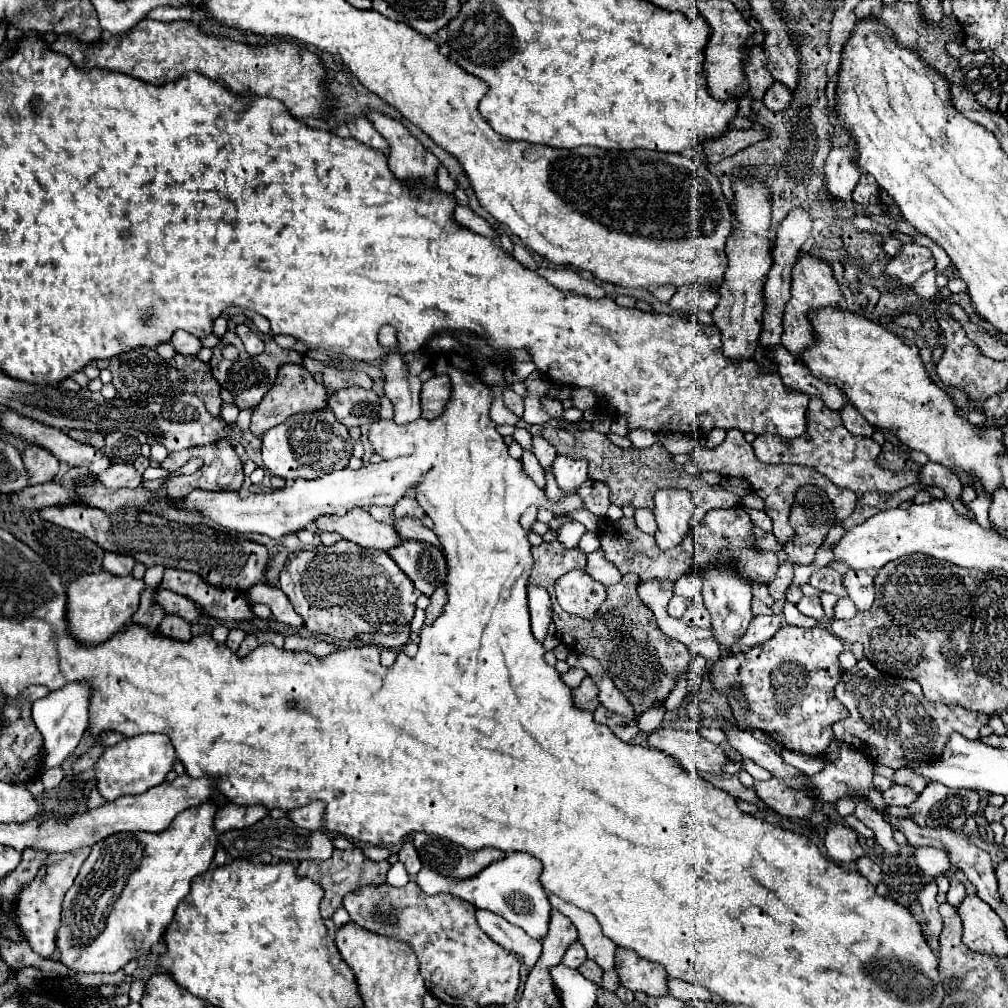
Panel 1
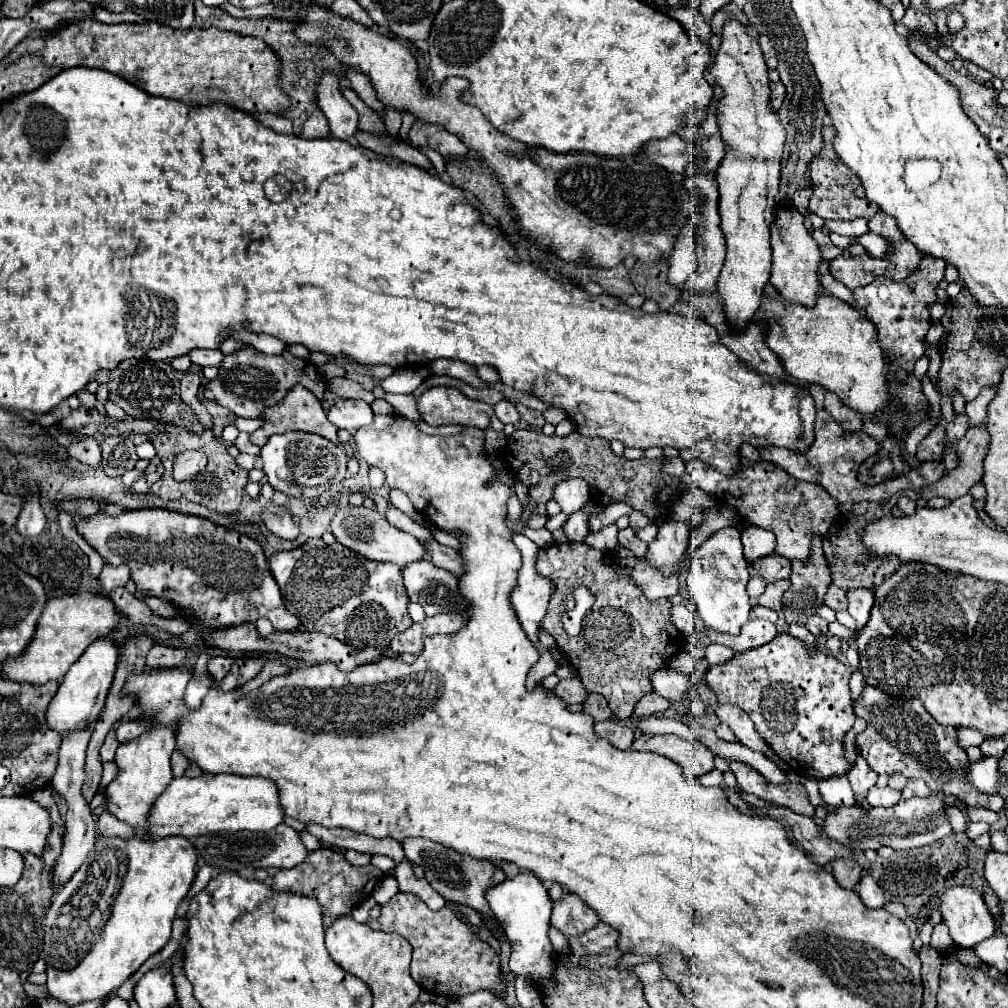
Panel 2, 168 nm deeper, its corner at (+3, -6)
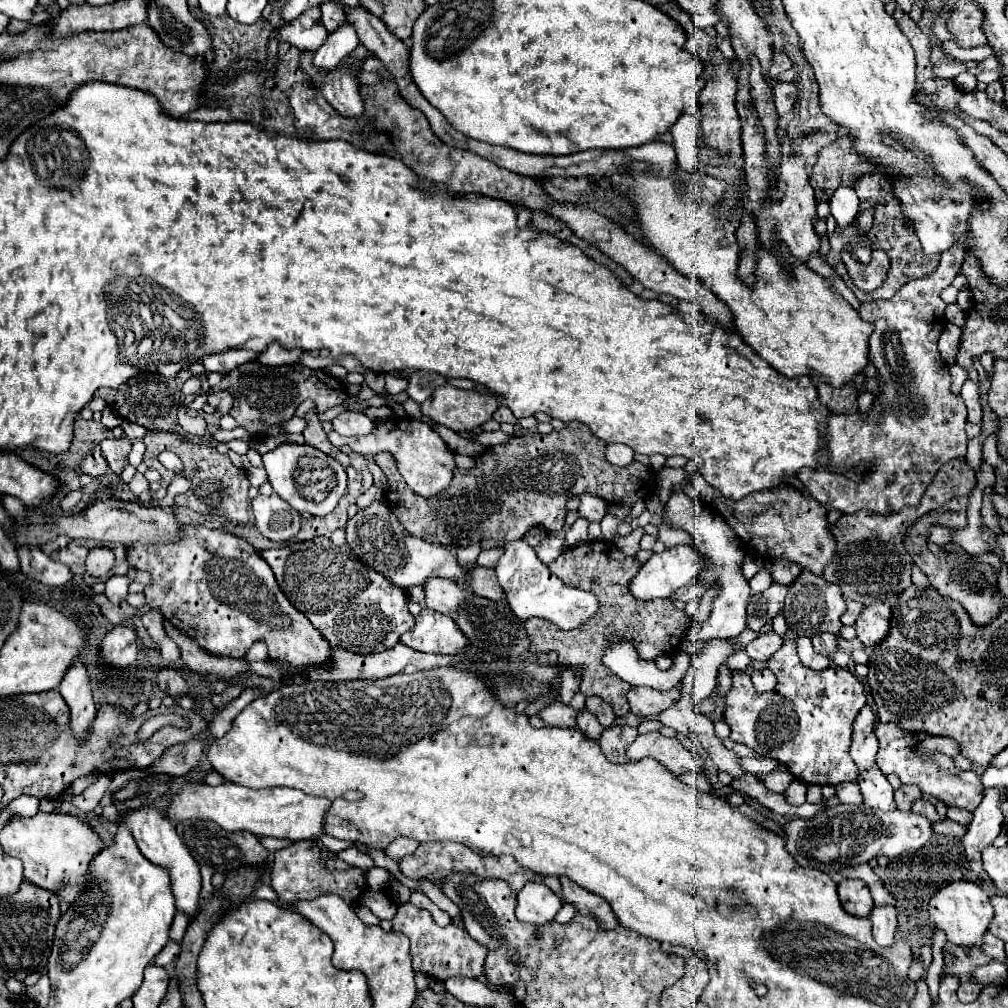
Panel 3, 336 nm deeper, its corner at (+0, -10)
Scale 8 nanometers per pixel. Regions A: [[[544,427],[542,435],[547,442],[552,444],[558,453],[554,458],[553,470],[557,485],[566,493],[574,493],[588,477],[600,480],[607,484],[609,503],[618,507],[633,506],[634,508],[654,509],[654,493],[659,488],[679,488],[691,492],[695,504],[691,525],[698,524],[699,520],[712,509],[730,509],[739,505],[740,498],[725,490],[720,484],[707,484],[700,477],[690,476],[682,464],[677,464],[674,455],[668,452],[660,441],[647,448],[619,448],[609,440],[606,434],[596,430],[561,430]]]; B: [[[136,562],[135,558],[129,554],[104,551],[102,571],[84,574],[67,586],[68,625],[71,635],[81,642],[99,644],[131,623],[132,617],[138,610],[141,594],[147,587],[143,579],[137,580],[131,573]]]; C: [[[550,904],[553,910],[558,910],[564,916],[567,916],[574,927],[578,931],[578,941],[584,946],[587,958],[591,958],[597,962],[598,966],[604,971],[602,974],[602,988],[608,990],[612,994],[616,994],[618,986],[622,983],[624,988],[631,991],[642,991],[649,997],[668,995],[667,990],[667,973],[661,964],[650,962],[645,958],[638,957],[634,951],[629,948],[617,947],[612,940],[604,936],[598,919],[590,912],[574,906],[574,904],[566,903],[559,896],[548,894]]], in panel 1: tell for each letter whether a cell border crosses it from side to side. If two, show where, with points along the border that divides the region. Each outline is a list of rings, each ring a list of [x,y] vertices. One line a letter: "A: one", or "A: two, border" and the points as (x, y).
A: two, border (558, 454), (578, 459), (583, 458), (586, 461), (587, 474), (589, 476)
B: two, border (103, 570), (116, 575), (130, 573)
C: two, border (617, 947), (614, 953), (614, 968), (620, 983)

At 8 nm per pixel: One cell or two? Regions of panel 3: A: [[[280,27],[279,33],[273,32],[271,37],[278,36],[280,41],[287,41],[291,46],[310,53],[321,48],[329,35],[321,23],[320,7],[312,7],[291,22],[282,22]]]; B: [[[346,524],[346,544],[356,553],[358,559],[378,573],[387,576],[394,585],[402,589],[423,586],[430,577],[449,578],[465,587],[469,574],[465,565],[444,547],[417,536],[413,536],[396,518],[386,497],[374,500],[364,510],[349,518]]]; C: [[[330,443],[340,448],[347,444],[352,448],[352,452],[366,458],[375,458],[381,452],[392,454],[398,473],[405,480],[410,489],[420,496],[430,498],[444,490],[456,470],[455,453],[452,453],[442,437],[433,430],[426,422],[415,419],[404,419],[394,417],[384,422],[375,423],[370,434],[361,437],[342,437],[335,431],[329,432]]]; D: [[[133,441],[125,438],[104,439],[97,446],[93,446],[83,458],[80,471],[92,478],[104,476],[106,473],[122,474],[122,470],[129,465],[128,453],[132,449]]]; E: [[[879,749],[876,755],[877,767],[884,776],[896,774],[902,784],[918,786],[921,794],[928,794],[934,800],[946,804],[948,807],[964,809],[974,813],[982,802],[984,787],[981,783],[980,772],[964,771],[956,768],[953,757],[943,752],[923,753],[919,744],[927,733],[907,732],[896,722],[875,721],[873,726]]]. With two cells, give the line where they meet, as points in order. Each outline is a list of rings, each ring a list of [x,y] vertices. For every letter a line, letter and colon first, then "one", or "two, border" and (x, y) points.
A: one
B: one
C: one
D: two, border (99, 444), (101, 454), (109, 471)
E: one

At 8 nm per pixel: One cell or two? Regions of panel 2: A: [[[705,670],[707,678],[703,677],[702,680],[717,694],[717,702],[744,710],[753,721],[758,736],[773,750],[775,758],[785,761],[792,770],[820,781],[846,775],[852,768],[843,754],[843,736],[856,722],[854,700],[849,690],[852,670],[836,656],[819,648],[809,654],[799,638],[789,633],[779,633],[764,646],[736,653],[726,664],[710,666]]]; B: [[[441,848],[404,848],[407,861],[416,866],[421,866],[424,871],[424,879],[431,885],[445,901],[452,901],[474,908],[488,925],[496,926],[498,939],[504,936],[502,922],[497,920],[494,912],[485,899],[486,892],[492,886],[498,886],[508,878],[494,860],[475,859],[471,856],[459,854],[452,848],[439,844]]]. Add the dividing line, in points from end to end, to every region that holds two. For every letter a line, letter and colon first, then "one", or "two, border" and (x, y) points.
A: one
B: one

